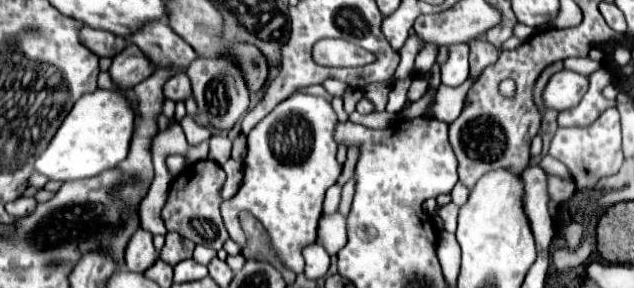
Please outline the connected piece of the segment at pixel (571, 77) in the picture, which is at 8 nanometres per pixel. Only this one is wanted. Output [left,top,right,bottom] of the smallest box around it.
[542,71,588,111]

